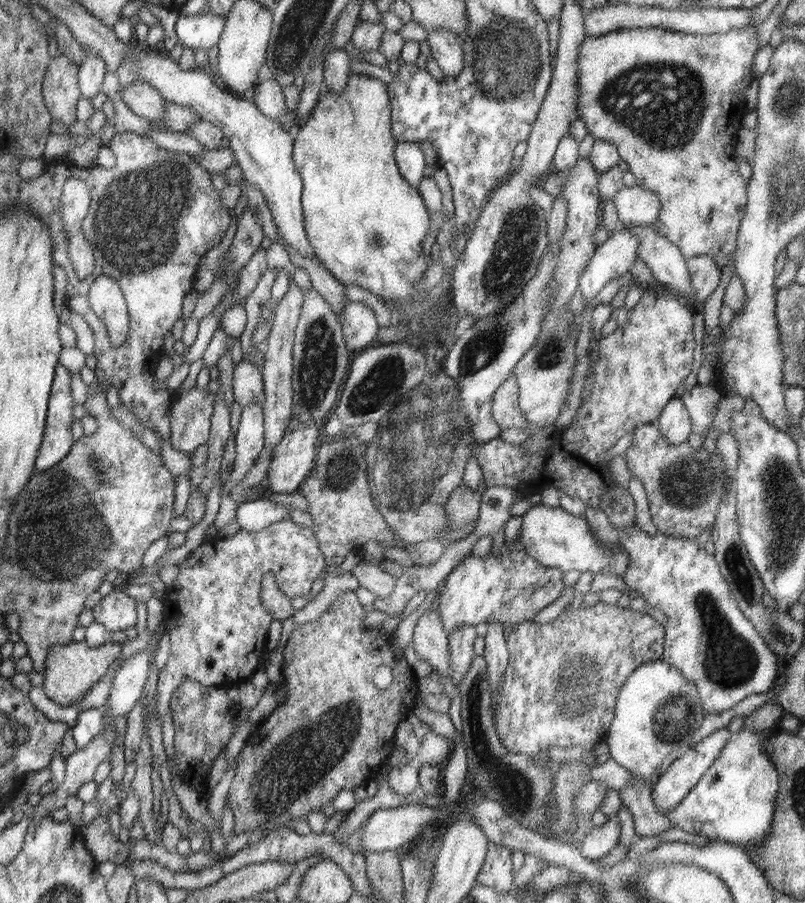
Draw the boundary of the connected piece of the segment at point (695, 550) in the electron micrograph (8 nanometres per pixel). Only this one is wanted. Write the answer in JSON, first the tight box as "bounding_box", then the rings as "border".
{"bounding_box":[618,524,778,714],"border":[[[636,524],[618,528],[620,546],[630,556],[631,564],[624,573],[624,582],[636,590],[650,608],[656,608],[667,619],[667,642],[664,662],[671,663],[696,684],[702,694],[706,714],[718,714],[730,710],[751,694],[764,694],[772,690],[778,678],[776,654],[756,630],[755,624],[743,614],[732,586],[724,578],[715,555],[708,555],[700,547],[698,537],[672,537],[658,532],[648,535]]]}

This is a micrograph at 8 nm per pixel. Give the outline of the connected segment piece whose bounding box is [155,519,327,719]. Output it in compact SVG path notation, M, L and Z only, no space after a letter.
M289 519L274 522L260 532L238 531L232 538L224 537L217 542L204 542L193 553L177 564L178 577L166 586L166 596L163 601L164 620L168 624L168 637L170 640L170 656L163 667L159 668L157 682L158 702L156 717L171 716L170 698L172 690L179 690L186 680L198 681L204 686L224 687L228 689L234 682L250 680L250 676L258 668L258 660L250 662L248 656L264 656L266 650L266 634L270 622L274 619L268 609L262 606L262 580L272 576L282 594L290 600L298 596L308 596L314 580L324 572L326 556L318 543L312 530L304 525Z

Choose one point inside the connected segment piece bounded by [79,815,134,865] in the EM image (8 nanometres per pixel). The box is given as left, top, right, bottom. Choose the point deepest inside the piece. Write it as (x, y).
(101, 843)

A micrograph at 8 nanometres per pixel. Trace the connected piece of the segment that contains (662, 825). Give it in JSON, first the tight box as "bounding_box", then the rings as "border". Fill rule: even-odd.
{"bounding_box":[619,778,675,837],"border":[[[632,778],[632,784],[624,786],[619,793],[622,795],[623,805],[628,807],[633,816],[635,832],[639,837],[652,837],[664,831],[673,829],[675,825],[655,807],[651,786],[642,780]]]}

